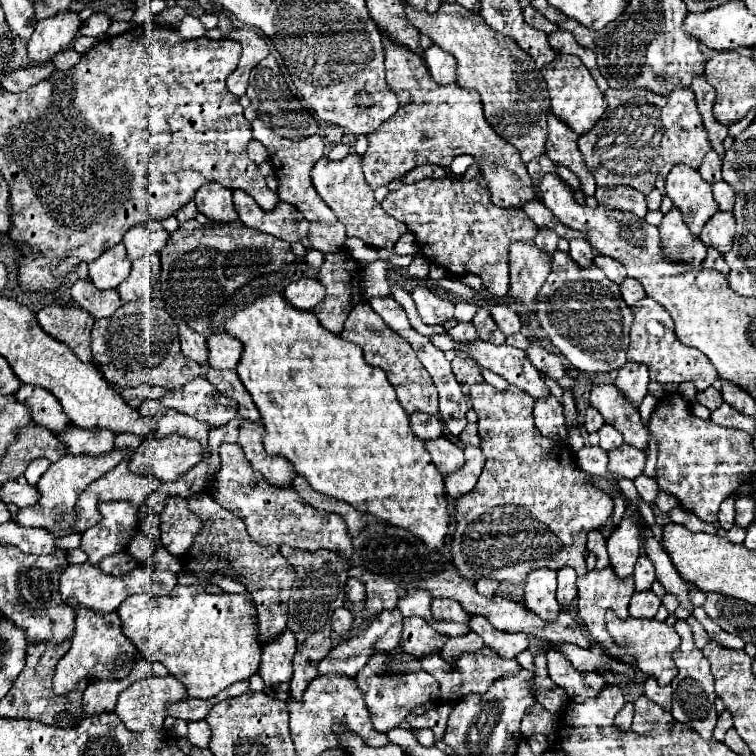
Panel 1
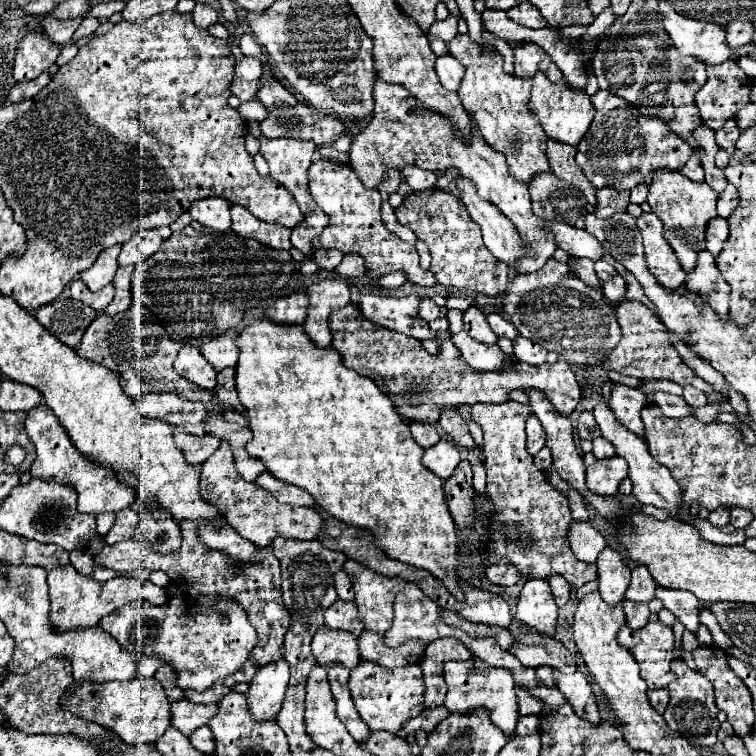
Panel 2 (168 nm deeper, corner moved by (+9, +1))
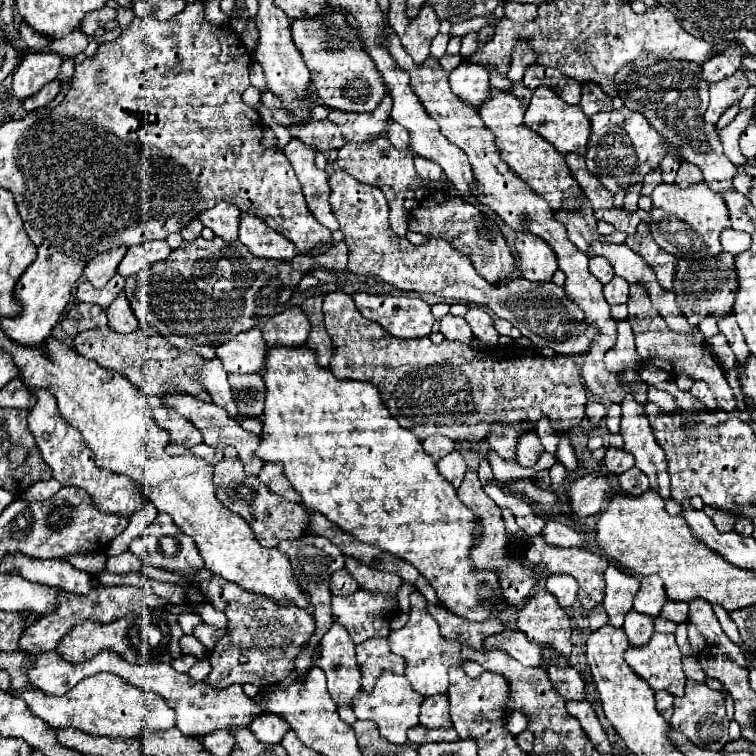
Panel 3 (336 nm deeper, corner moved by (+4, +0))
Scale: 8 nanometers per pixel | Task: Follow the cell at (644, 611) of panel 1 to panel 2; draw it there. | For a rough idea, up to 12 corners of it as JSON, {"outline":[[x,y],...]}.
{"outline":[[623,601],[627,625],[645,627],[649,609],[645,603]]}

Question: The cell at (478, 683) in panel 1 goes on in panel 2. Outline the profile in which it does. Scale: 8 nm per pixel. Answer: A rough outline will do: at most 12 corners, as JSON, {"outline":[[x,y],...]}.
{"outline":[[481,659],[447,661],[445,707],[489,709],[505,733],[519,707],[513,673]]}

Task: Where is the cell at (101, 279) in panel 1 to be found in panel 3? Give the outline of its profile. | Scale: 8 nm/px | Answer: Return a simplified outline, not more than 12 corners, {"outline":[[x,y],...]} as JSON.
{"outline":[[126,246],[96,254],[84,268],[94,288],[116,274]]}

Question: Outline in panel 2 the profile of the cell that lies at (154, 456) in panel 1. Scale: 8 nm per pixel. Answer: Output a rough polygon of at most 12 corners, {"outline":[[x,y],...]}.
{"outline":[[177,429],[173,439],[187,463],[201,465],[221,439]]}

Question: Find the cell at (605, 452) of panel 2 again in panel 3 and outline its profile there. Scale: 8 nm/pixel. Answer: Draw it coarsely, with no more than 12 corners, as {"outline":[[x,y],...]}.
{"outline":[[606,450],[608,472],[620,476],[634,466],[624,450]]}

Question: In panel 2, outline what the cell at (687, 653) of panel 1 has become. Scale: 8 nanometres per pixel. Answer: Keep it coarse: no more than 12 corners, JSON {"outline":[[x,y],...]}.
{"outline":[[675,659],[663,713],[691,745],[717,743],[711,681]]}

